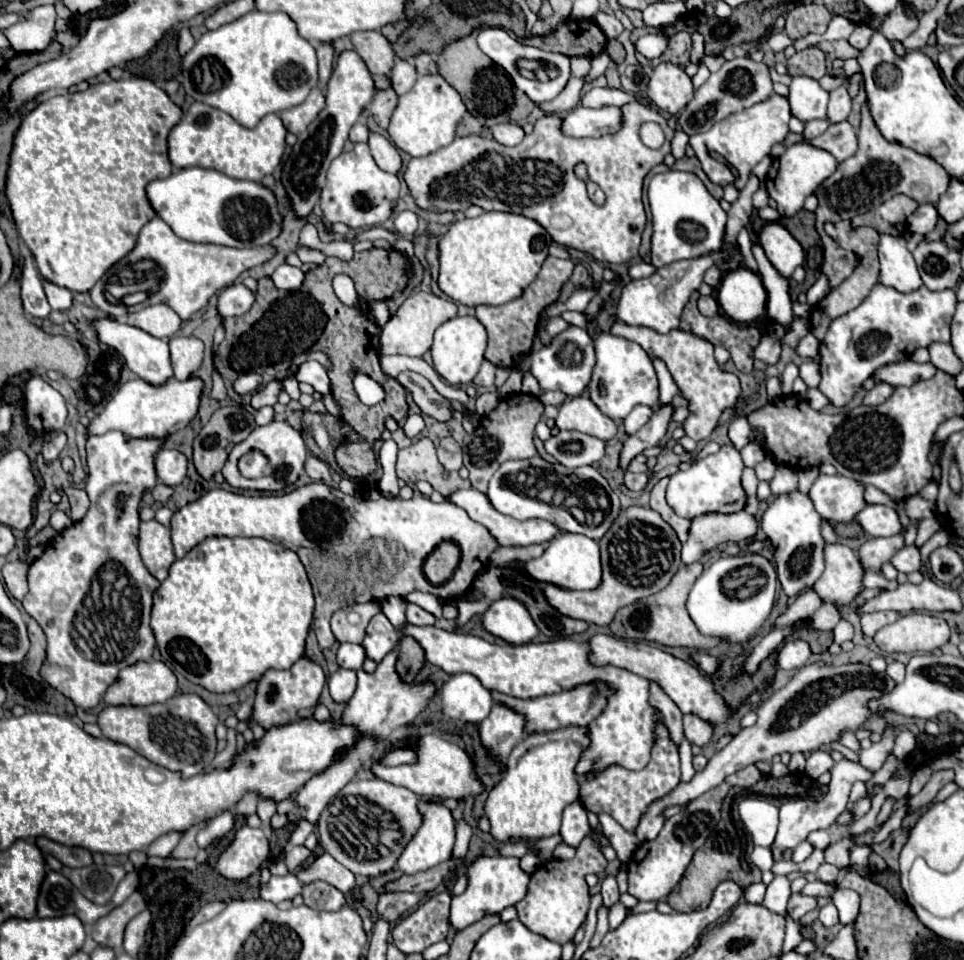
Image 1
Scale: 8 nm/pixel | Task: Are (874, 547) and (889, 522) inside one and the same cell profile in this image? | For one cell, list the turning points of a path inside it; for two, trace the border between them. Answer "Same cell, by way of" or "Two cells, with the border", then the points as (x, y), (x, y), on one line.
Two cells, with the border (867, 537), (889, 537), (893, 536), (893, 534), (897, 534), (897, 532), (900, 532), (902, 526), (896, 509)

